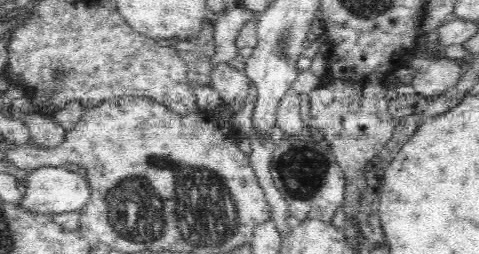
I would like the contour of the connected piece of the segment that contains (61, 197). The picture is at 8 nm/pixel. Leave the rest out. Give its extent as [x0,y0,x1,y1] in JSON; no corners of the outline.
[20,167,91,214]

